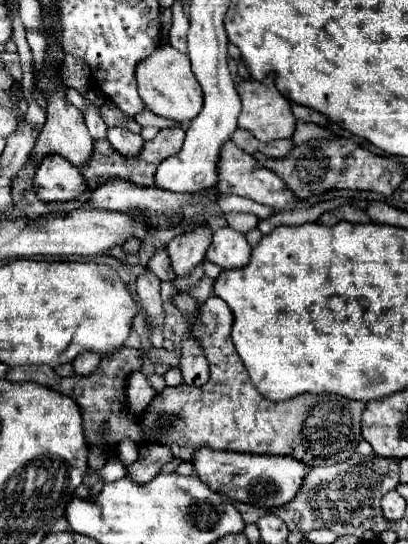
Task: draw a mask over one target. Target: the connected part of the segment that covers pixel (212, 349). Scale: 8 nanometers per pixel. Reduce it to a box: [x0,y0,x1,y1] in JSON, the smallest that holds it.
[144,297,366,467]

